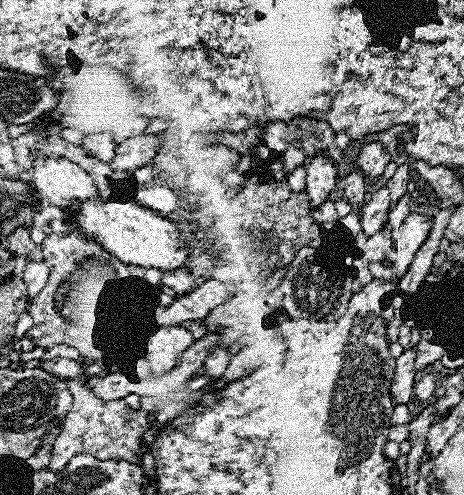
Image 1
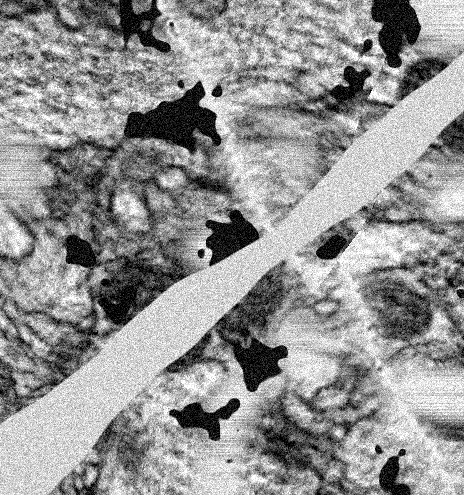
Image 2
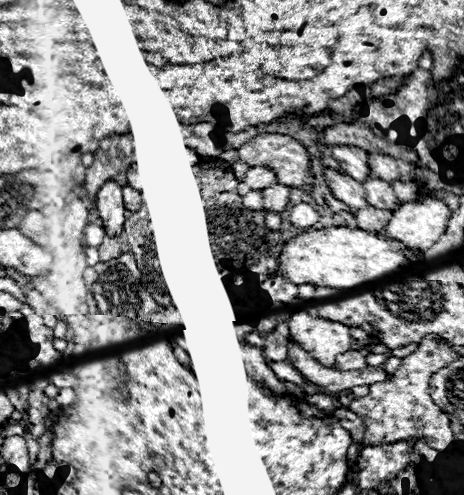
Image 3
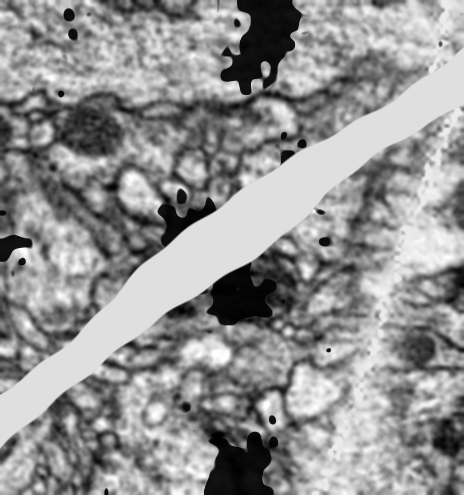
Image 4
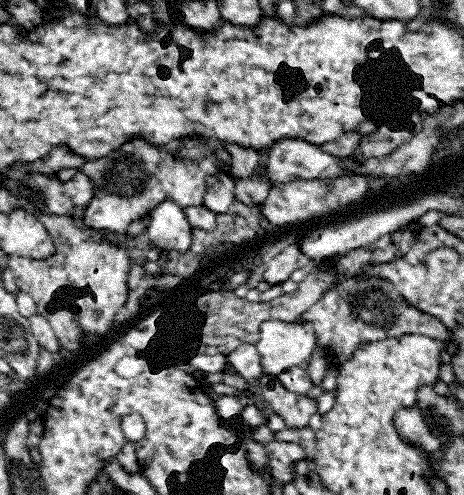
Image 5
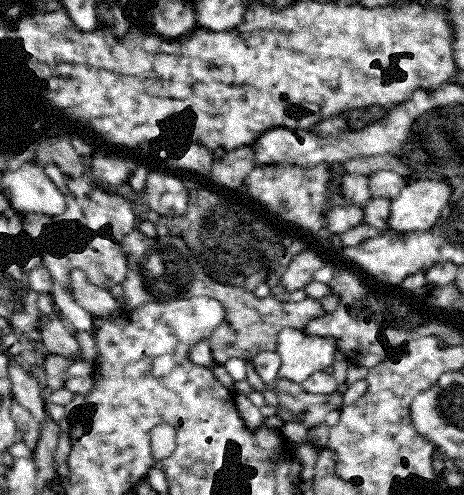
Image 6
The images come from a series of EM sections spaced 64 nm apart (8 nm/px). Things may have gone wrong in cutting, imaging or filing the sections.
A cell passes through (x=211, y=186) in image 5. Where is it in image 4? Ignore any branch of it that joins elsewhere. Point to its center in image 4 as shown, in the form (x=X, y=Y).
(x=194, y=173)

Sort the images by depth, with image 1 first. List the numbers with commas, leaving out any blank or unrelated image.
1, 3, 2, 6, 5, 4

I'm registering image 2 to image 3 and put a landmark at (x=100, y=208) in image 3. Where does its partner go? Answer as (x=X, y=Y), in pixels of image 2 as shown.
(x=113, y=200)

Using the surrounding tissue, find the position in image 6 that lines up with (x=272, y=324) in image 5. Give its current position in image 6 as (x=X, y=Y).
(x=291, y=330)

